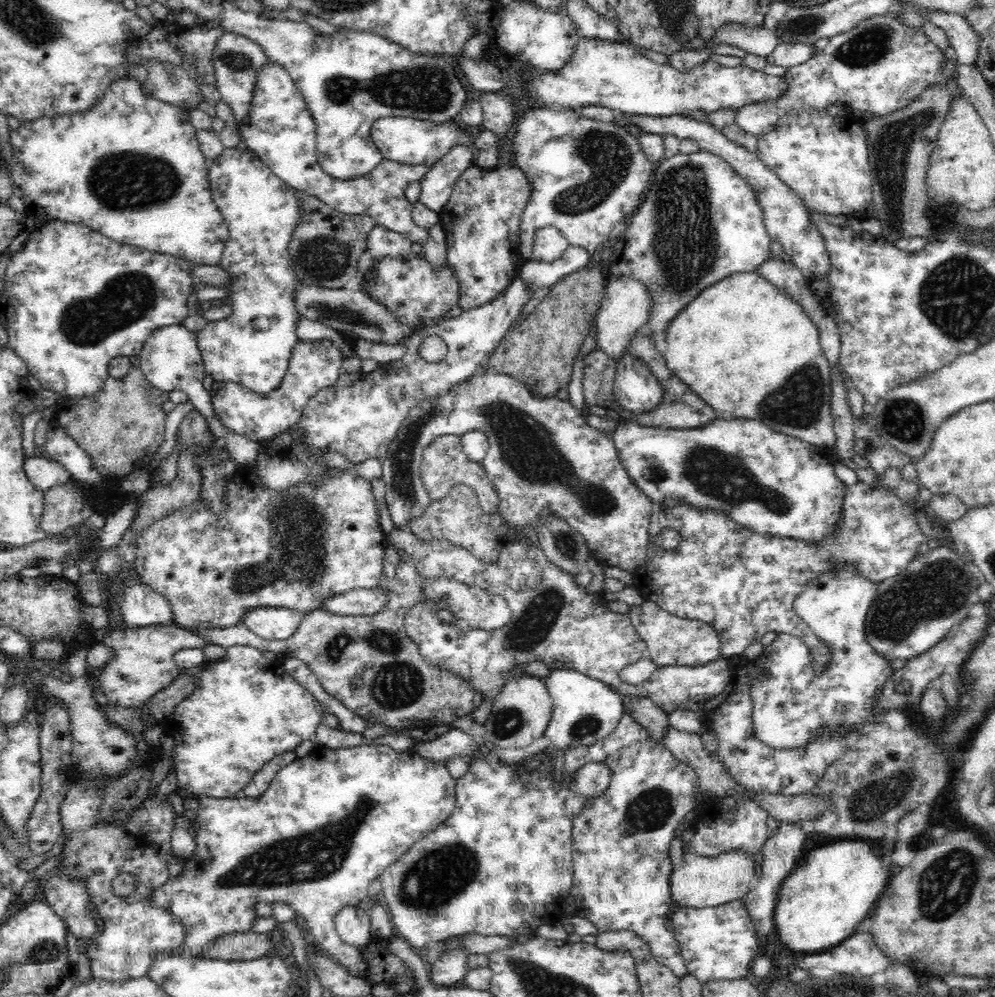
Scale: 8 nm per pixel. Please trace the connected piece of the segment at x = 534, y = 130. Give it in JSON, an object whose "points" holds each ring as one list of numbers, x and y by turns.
{"points":[[535,107,529,108,524,113,520,114,519,122,515,126,516,134,512,138,512,155,514,155,514,167,522,169,526,179,530,182,531,195,530,202,524,208,520,218,520,234,519,234,519,251,521,256,529,261,532,256,532,248,534,248,534,236,536,236,538,230,544,228,544,226,552,226,557,228,562,236,568,241,568,244,572,246,580,246,588,250,588,254,595,256,597,252,604,245,604,242,608,239,608,235,612,230,614,224,618,220,628,221,634,215,634,212,642,205,642,196,644,196,644,190,652,181,653,174,656,170,656,166,652,165,643,152,639,140,632,136,632,132,622,126,617,126,615,123,607,122,603,123,598,120,586,118,580,113,574,111,574,109,561,108,556,111,553,107]]}

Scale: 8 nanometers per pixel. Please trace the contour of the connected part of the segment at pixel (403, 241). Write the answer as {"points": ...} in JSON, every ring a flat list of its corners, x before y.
{"points":[[377,224,370,230,367,240,366,250,370,252,371,266,376,266,386,256,395,256,396,258,399,256,399,258,408,260,412,243,406,236]]}

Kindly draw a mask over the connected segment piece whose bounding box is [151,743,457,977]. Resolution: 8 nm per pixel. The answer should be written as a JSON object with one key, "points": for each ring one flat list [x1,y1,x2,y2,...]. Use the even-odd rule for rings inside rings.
{"points":[[371,743,363,744,356,747,330,749,316,745,313,750,304,758,297,758,288,767,282,768,277,772,274,780,270,781,269,787,256,798,248,798,244,796,236,796,234,798,212,798,200,797,198,800,198,832,194,836,196,841,196,852,191,858,184,858,184,868,181,875,177,877,170,876,160,888,152,890,151,900,153,904,160,908,166,909,170,914,174,915,176,920,182,921,186,929,186,938,184,939,183,949,185,953,192,957,201,957,201,954,209,947,209,944,222,935,234,933,245,933,251,930,252,923,258,917,254,912,254,905,260,902,274,903,283,902,294,910,295,914,300,916,299,922,306,923,308,931,307,938,313,940,319,946,330,954,331,958,335,958,335,962,339,962,351,975,362,977,365,975,367,967,366,961,360,956,360,953,354,948,346,944,335,929,336,913,345,906,356,905,368,896,368,884,379,878,379,876,402,854,408,852,410,847,416,840,420,840,429,832,432,832,438,824,442,824,448,818,455,807,456,793,455,779,447,767,442,762,434,762,416,754,410,754,408,750,404,752,396,752,389,745,372,745]]}

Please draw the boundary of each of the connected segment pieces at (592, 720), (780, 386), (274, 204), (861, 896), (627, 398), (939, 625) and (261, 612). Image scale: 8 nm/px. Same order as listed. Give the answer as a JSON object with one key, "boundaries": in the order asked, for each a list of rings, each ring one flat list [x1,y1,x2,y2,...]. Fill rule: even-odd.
{"boundaries":[[[555,668,544,680,554,706,546,732,550,744,542,748,542,755,552,757,552,761,555,760,558,751,566,754,569,748,584,744,590,746,597,740,606,738,618,726,625,713,623,696,602,682,590,679,590,676]],[[756,272,737,273,728,276,726,279,715,283,712,288,705,288,704,292,692,300,674,320,670,321,669,327,665,330,666,354,664,354,665,365,674,374,675,378,680,379,692,392,696,392,703,402,710,408,716,410,720,418,730,420,738,418,754,418,764,423,768,428,774,429,788,436,793,436,816,446,821,450,831,450,835,446,836,435,833,427,834,417,830,404,831,397,831,376,830,369,824,356,821,344,819,343,819,332,804,312,804,309,797,302,791,299,787,292,778,290,774,285,762,279]],[[225,148,222,156,207,162,207,166,212,200,229,228,229,237,217,265,228,271,230,277,230,284,223,288,230,296,231,313,222,320,209,322,196,333,199,355,205,374,214,381,238,383,252,392,265,395,282,382,294,345,298,342,296,324,299,312,294,303,294,292,302,284,290,263,288,244,294,228,302,222,301,201,296,190,282,183,252,150]],[[828,839,827,842,819,847,813,848,811,851,805,852,805,857,800,860,799,865,787,876,782,883,780,892,778,894,778,903,774,913,774,924,778,938,794,952,826,952,835,946,838,946,843,940,846,940,849,936,852,936,858,931,859,928,863,927,870,917,870,914,875,908,881,895,885,892,886,877,890,873,884,870,882,865,882,859,872,851,872,842,866,842,865,840,833,840]],[[625,352,618,359,614,374,616,404,635,416,650,412,662,400,664,388,650,372,650,367,633,354]],[[945,541,942,546,913,558,904,572,877,583,877,593,866,616,866,640,868,645,886,661,910,660,934,648,955,626,968,617,968,610,979,601,978,581,968,573,970,564,964,553]],[[284,607,253,608,241,624,266,640,290,639,306,614]]]}

